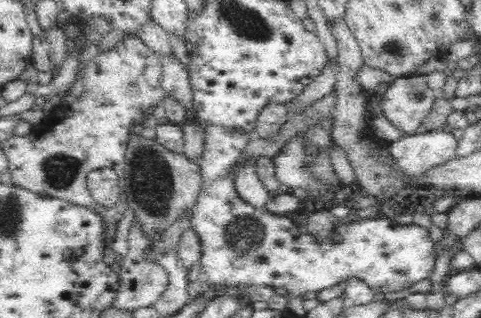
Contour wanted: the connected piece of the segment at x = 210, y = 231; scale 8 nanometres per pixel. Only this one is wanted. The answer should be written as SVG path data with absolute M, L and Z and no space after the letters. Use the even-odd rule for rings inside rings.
M205 125L205 142L203 145L203 155L198 161L198 166L202 169L202 179L203 179L203 189L199 193L197 202L193 207L193 214L190 218L191 228L200 236L202 245L202 255L199 259L198 263L201 264L201 269L206 275L206 280L208 284L210 283L212 286L242 286L254 288L258 286L266 286L270 287L287 287L289 289L289 293L291 297L300 296L306 297L313 295L315 292L320 291L321 289L326 289L327 287L332 287L332 285L345 285L348 280L362 280L362 283L366 283L366 286L370 287L372 291L376 293L392 293L394 291L402 291L402 289L406 289L414 283L418 283L421 279L427 279L429 275L432 275L434 271L434 261L438 257L436 254L435 243L429 236L429 232L426 228L420 227L414 224L402 225L398 224L393 218L380 217L380 218L372 218L366 217L360 219L359 221L352 222L347 224L336 224L334 229L328 233L328 235L324 235L323 237L317 237L317 235L312 235L311 233L300 233L300 228L297 226L290 217L279 216L270 213L266 213L266 210L263 208L255 208L248 204L248 202L244 202L240 196L234 190L234 174L226 174L235 164L237 158L239 157L246 143L248 143L248 134L242 134L238 132L238 130L230 130L222 127L214 127L210 125ZM334 235L340 235L340 242L334 239Z

